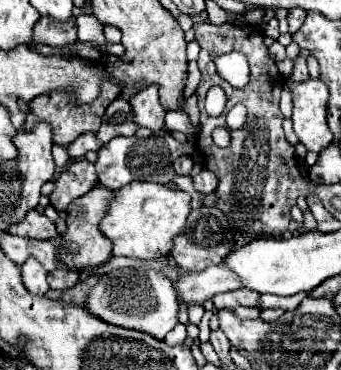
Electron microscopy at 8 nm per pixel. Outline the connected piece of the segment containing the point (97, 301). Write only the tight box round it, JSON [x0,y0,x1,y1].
[87,269,177,339]

